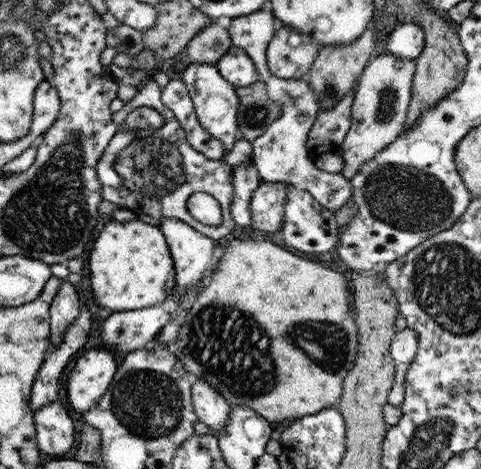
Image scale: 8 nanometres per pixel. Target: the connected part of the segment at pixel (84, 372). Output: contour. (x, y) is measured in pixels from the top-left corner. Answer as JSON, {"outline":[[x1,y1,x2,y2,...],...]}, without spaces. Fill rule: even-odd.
{"outline":[[108,350,82,351,75,359,66,384,66,396,72,410,88,412,109,389,119,364]]}

